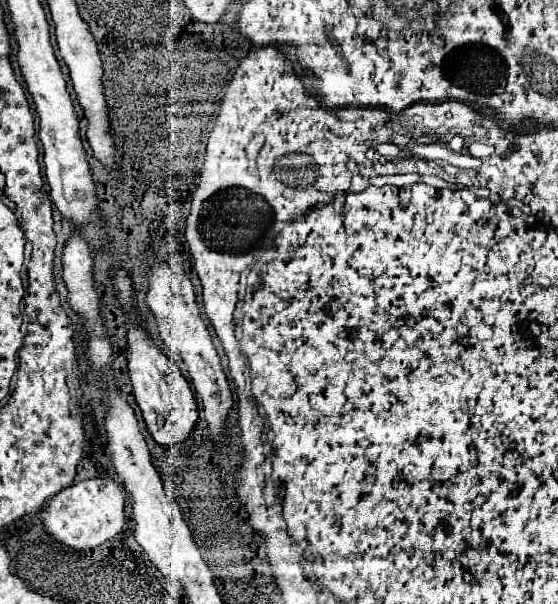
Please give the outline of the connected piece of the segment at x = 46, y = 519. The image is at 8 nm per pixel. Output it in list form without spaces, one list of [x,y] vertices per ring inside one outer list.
[[[95,477],[73,483],[71,487],[57,493],[49,505],[41,511],[41,521],[47,527],[47,533],[53,535],[59,543],[69,545],[77,551],[97,547],[113,539],[125,525],[125,491],[111,477]]]

